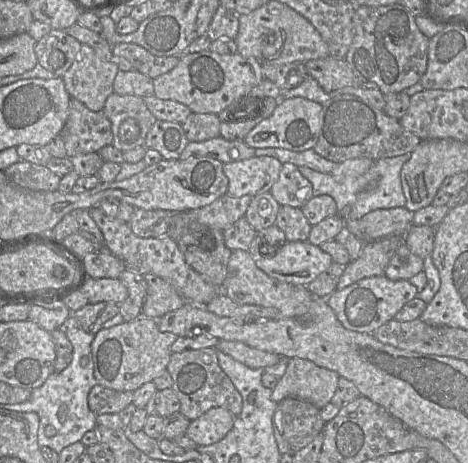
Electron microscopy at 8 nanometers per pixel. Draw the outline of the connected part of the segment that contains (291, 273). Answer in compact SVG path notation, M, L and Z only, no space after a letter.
M287 241L270 254L256 258L257 267L270 277L297 285L307 286L334 262L330 254L308 241Z

